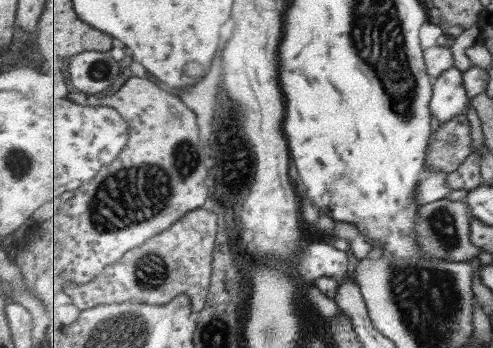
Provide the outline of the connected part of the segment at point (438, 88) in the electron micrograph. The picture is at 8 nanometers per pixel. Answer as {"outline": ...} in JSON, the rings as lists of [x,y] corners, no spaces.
{"outline":[[[453,67],[433,82],[434,95],[430,108],[439,122],[449,122],[459,115],[466,116],[467,108],[472,106],[463,74],[464,72]]]}

